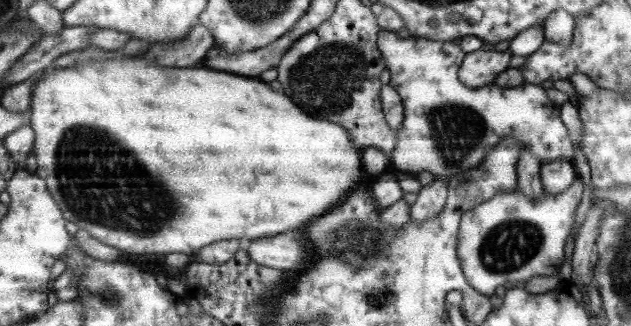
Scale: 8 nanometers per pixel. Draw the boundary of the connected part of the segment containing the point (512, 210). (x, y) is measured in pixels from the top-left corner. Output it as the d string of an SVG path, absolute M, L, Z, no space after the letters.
M578 176L568 191L560 195L544 194L531 199L519 192L494 195L492 199L479 204L461 216L460 234L458 234L458 255L463 262L463 269L469 284L478 292L492 296L496 290L502 290L506 284L514 284L518 280L526 282L530 278L549 277L564 262L564 246L568 246L570 230L574 224L574 212L582 202L582 180Z

